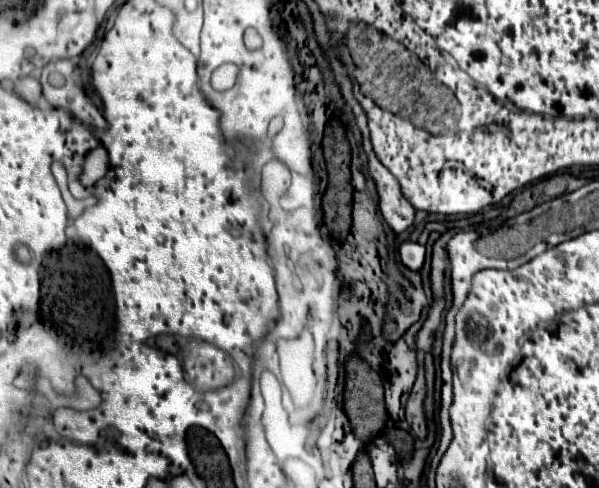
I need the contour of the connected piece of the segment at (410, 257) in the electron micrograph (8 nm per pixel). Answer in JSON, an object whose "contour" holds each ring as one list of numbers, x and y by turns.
{"contour":[[403,242,399,248,401,254,401,262,411,268,411,270,419,270,423,266,425,260,425,246,417,244,417,242]]}

